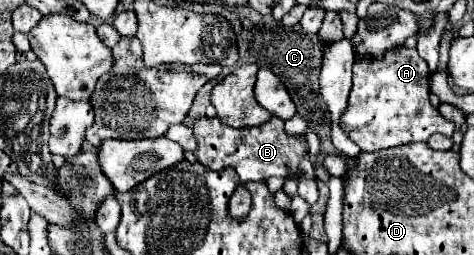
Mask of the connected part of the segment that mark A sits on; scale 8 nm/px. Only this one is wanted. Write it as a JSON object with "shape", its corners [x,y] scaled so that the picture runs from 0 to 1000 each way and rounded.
{"shape":[[[829,188],[808,235],[762,220],[745,251],[745,345],[732,424],[719,455],[719,502],[766,596],[850,573],[863,557],[901,557],[918,518],[951,533],[960,486],[926,447],[905,400],[905,267],[876,188]]]}

